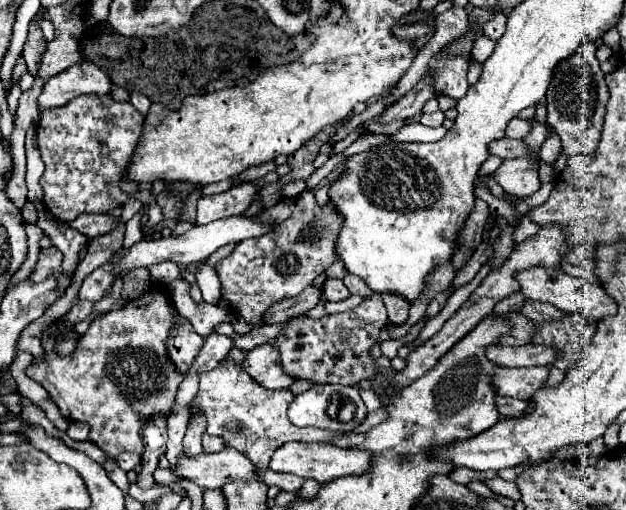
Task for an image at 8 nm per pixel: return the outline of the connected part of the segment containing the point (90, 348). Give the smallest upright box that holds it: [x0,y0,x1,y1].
[25,291,183,457]

